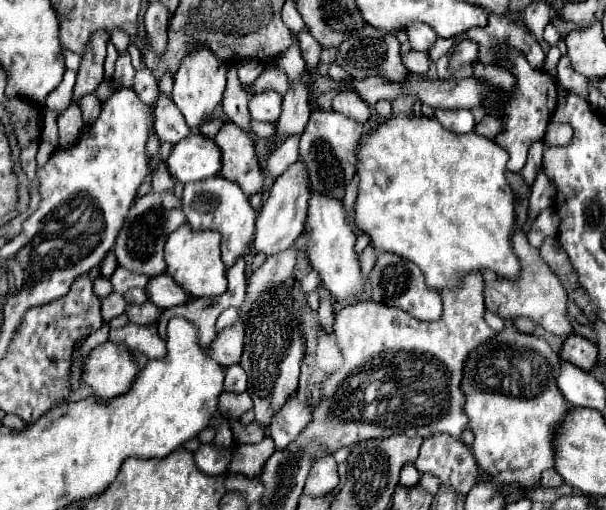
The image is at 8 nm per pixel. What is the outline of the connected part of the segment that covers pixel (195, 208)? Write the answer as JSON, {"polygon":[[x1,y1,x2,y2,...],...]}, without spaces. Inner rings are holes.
{"polygon":[[208,177,206,181,186,183,182,193,182,211,190,229,218,231,222,235,222,241,226,239,226,251,222,249,222,261,226,267,232,267,238,257,248,255,252,251,256,213,250,207,248,195,242,193,242,189,232,181,226,181,224,177]]}

